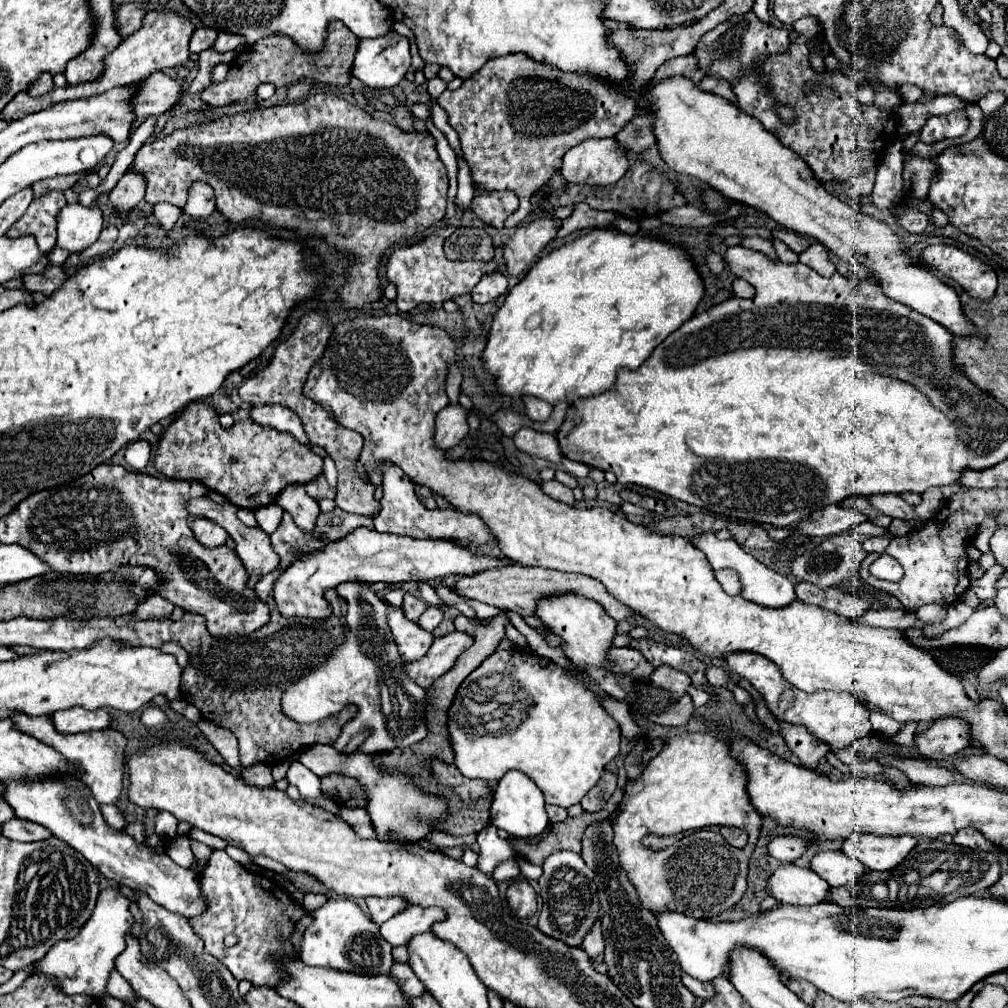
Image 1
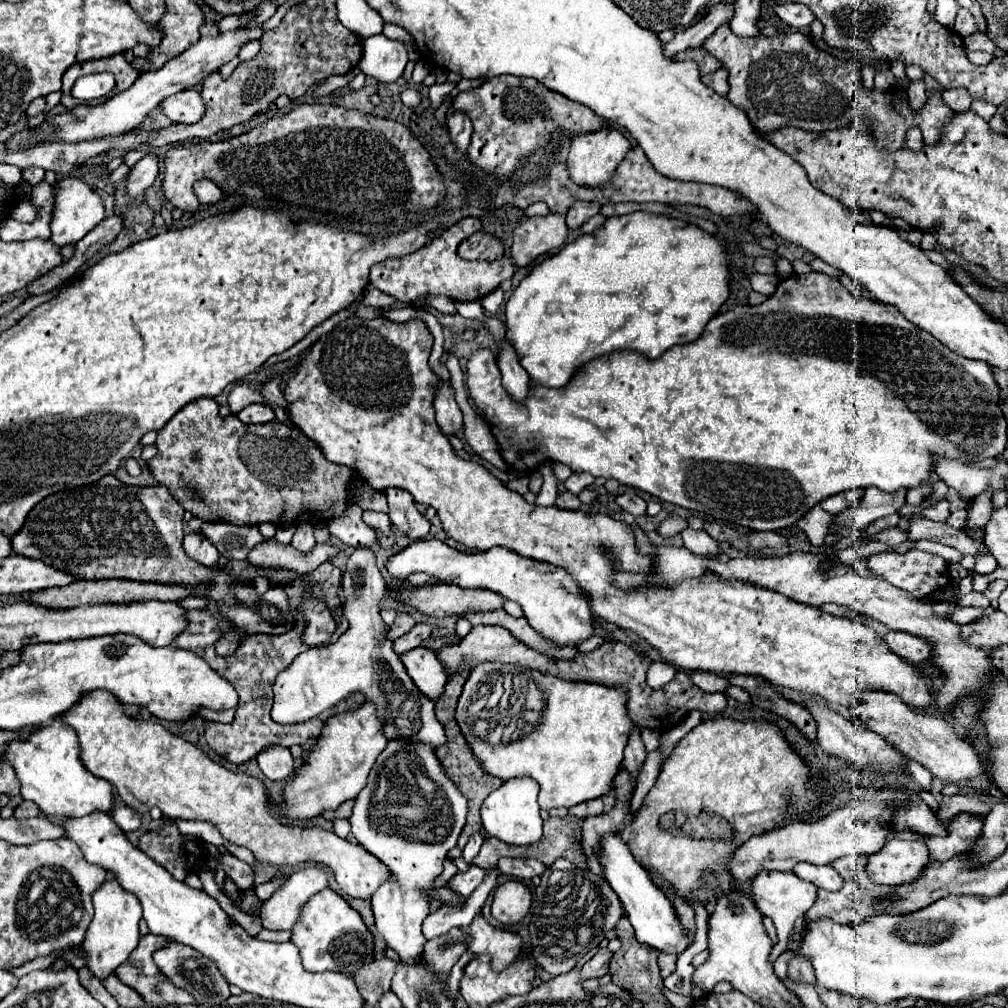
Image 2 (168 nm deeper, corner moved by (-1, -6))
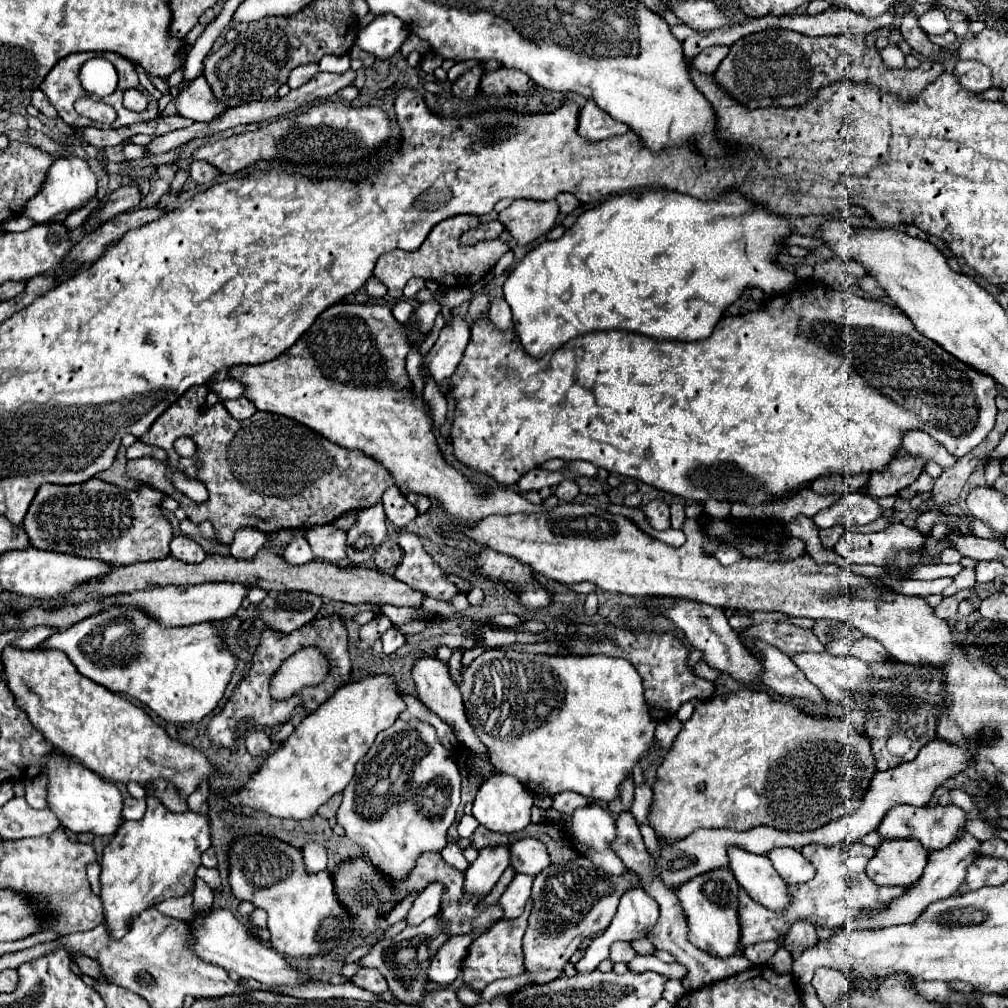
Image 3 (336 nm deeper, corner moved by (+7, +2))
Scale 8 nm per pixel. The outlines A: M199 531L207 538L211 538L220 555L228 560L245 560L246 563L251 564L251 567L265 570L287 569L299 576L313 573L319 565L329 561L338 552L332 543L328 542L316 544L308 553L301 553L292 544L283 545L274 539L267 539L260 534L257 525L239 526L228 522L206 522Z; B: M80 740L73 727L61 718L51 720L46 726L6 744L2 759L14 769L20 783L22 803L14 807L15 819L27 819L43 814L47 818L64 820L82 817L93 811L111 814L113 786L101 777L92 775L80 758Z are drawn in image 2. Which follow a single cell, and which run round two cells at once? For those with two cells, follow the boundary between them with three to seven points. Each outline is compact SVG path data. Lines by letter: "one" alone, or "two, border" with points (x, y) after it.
A: two, border (268, 540), (256, 544), (247, 553), (245, 559)
B: two, border (23, 800), (31, 800), (42, 813)

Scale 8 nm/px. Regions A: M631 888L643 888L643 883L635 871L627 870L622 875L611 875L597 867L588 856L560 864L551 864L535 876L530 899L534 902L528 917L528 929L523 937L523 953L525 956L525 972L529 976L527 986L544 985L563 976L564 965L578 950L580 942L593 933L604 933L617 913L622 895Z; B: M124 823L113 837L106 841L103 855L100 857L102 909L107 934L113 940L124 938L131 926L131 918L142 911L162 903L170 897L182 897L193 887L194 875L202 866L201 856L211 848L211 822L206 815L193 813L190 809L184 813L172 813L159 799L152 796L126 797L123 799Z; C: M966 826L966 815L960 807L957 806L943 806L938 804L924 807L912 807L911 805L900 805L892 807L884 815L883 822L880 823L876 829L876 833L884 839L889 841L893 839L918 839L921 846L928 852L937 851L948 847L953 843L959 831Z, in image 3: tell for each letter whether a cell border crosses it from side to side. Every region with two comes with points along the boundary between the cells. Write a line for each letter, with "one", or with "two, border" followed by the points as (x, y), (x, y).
A: one
B: two, border (147, 796), (143, 816), (138, 819), (125, 820)
C: one

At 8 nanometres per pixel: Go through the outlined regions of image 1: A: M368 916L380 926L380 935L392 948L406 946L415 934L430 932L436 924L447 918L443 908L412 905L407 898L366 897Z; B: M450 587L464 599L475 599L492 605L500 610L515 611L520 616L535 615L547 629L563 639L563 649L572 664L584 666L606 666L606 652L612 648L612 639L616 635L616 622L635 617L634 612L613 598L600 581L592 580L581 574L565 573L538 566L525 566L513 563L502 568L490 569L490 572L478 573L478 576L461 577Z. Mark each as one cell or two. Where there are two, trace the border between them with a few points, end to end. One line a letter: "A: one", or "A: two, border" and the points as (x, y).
A: two, border (412, 905), (395, 914), (379, 925)
B: two, border (534, 614), (536, 601), (541, 596), (572, 591), (589, 596), (595, 600), (615, 622)

